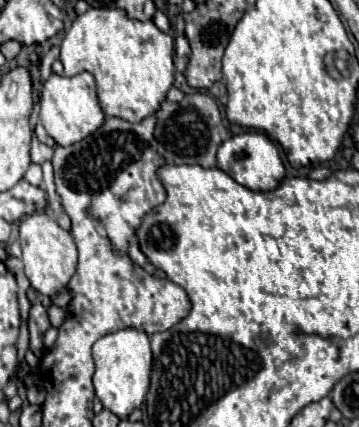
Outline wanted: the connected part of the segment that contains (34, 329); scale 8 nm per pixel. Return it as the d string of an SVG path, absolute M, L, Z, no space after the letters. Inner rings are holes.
M35 304L29 310L29 338L31 338L31 350L35 354L43 354L45 346L43 346L43 334L51 328L49 324L49 316L47 316L47 308L43 304Z

